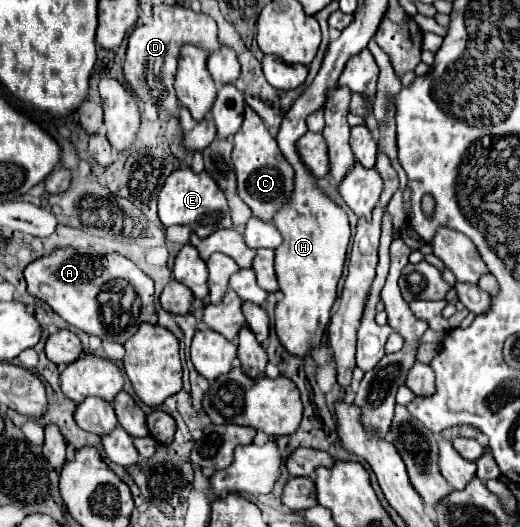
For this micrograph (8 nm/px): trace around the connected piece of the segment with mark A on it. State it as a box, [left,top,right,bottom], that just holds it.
[25,250,157,344]

